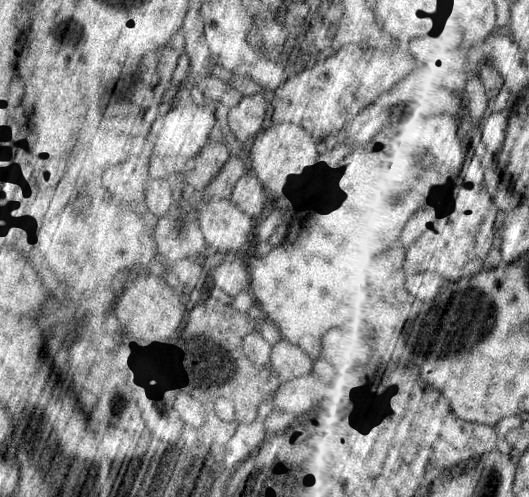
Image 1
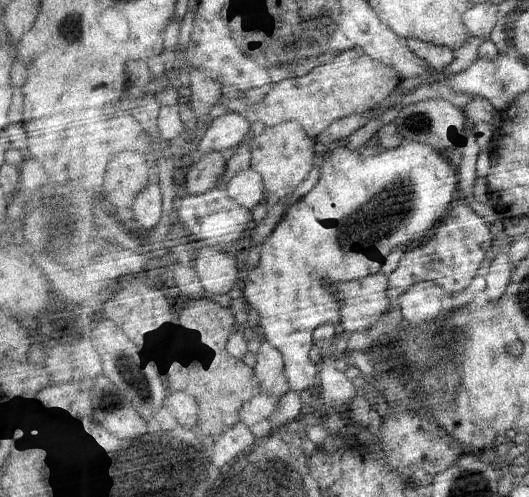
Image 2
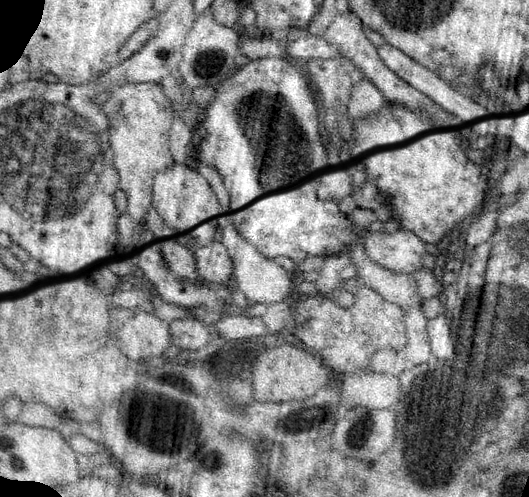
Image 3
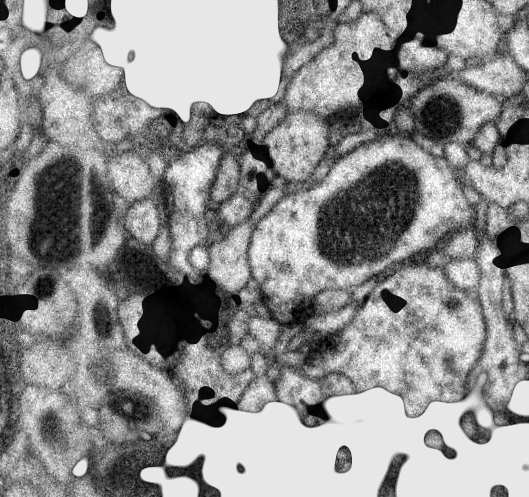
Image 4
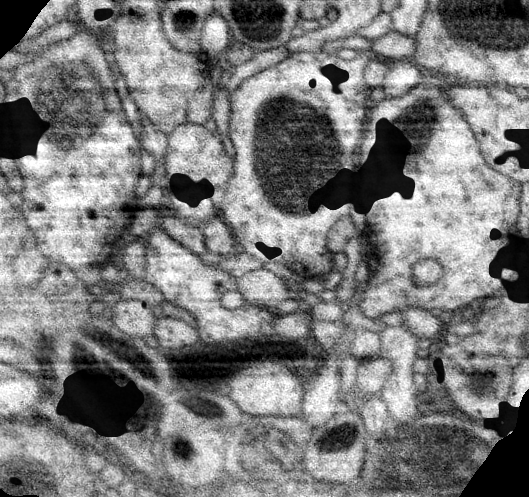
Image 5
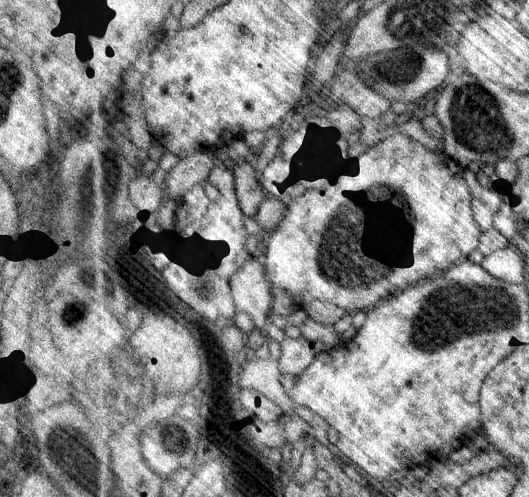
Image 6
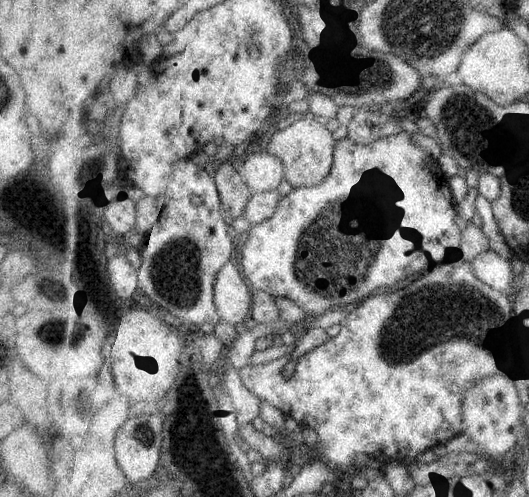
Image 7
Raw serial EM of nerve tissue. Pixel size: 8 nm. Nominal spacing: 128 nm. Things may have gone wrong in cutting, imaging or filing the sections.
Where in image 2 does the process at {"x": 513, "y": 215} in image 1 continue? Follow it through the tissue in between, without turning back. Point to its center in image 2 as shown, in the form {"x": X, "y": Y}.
{"x": 499, "y": 278}

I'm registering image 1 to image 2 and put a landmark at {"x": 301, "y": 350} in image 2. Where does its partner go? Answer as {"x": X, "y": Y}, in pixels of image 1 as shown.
{"x": 316, "y": 347}

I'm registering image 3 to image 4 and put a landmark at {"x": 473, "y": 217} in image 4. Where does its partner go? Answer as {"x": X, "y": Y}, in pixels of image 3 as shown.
{"x": 310, "y": 51}

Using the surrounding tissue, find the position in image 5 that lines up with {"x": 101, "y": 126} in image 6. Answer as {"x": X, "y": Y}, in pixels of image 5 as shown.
{"x": 50, "y": 313}

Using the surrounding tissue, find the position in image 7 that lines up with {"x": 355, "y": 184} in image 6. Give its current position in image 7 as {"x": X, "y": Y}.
{"x": 335, "y": 187}

